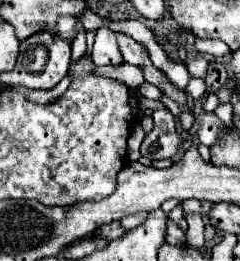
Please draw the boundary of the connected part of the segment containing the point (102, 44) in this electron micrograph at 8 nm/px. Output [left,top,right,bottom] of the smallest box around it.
[92,27,122,65]

